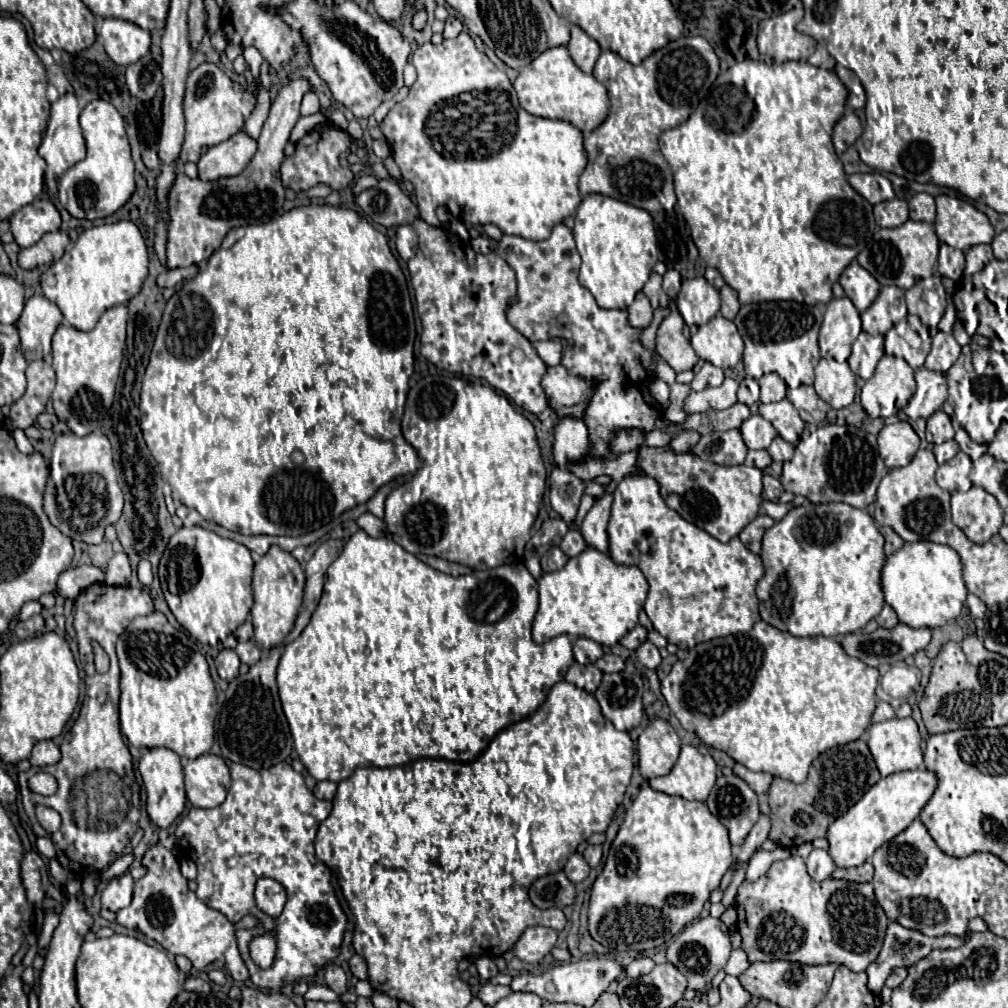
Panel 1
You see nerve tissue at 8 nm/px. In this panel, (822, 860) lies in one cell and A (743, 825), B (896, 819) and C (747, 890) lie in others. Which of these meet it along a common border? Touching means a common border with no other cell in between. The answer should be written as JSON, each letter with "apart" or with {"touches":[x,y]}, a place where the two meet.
{"A":"apart","B":{"touches":[831,858]},"C":{"touches":[811,877]}}

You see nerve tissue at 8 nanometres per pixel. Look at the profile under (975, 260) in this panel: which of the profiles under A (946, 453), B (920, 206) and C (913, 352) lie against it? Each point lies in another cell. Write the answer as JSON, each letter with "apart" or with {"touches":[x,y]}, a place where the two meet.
{"A":"apart","B":"apart","C":"apart"}

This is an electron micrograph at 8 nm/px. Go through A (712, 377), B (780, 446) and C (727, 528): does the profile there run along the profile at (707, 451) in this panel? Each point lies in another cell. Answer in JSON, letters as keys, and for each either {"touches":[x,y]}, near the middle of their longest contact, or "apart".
{"A":"apart","B":"apart","C":{"touches":[714,462]}}

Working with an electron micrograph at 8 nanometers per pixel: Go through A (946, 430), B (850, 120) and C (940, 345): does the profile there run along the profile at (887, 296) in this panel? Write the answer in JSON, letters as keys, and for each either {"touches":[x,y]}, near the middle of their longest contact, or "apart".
{"A":"apart","B":"apart","C":"apart"}

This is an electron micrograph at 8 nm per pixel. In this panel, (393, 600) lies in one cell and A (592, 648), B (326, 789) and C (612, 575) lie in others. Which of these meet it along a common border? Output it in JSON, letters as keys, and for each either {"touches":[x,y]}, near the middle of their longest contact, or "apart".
{"A":{"touches":[572,650]},"B":{"touches":[329,780]},"C":{"touches":[533,619]}}

